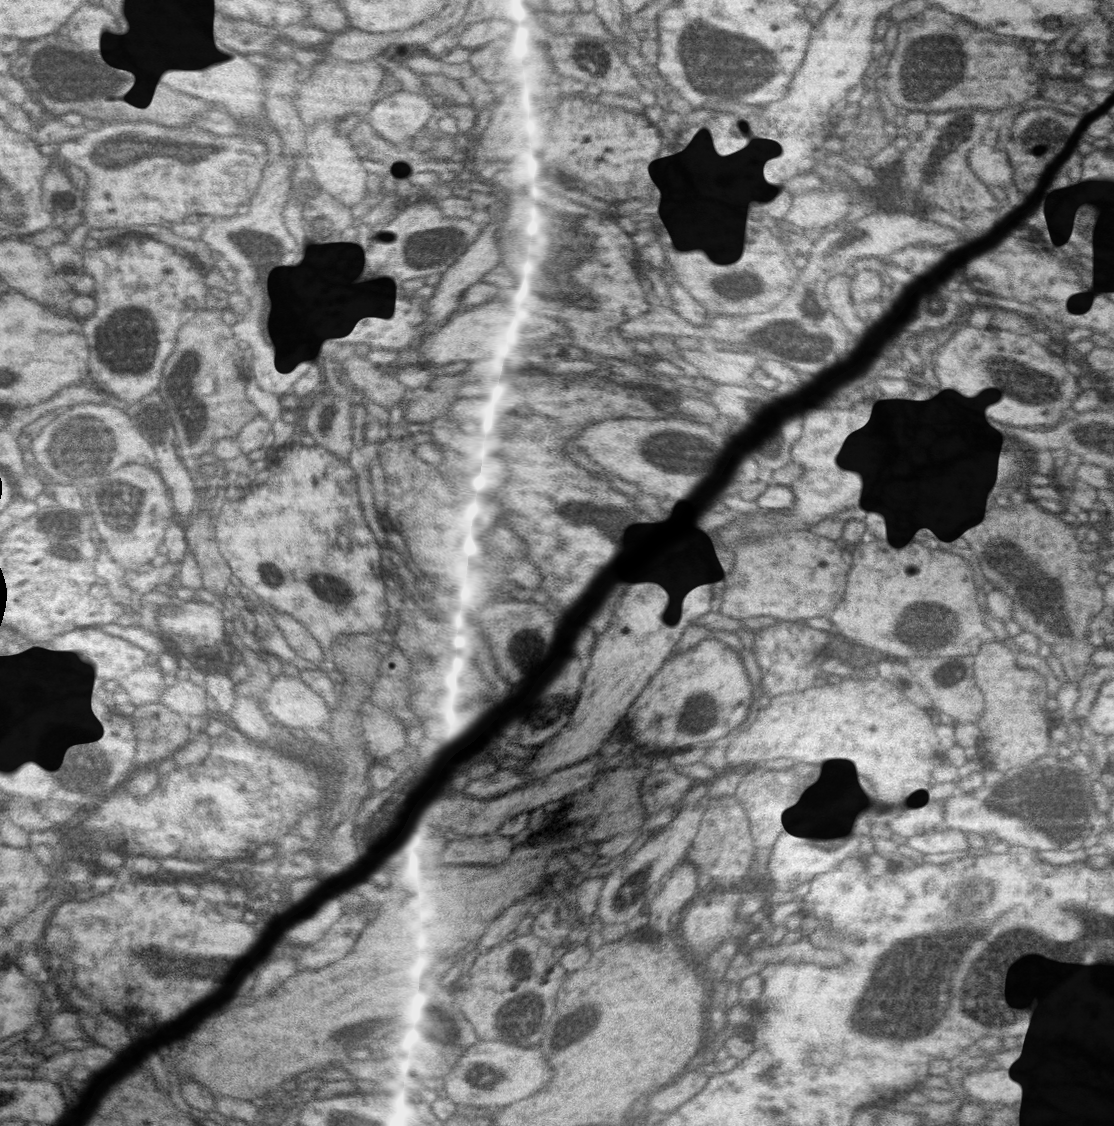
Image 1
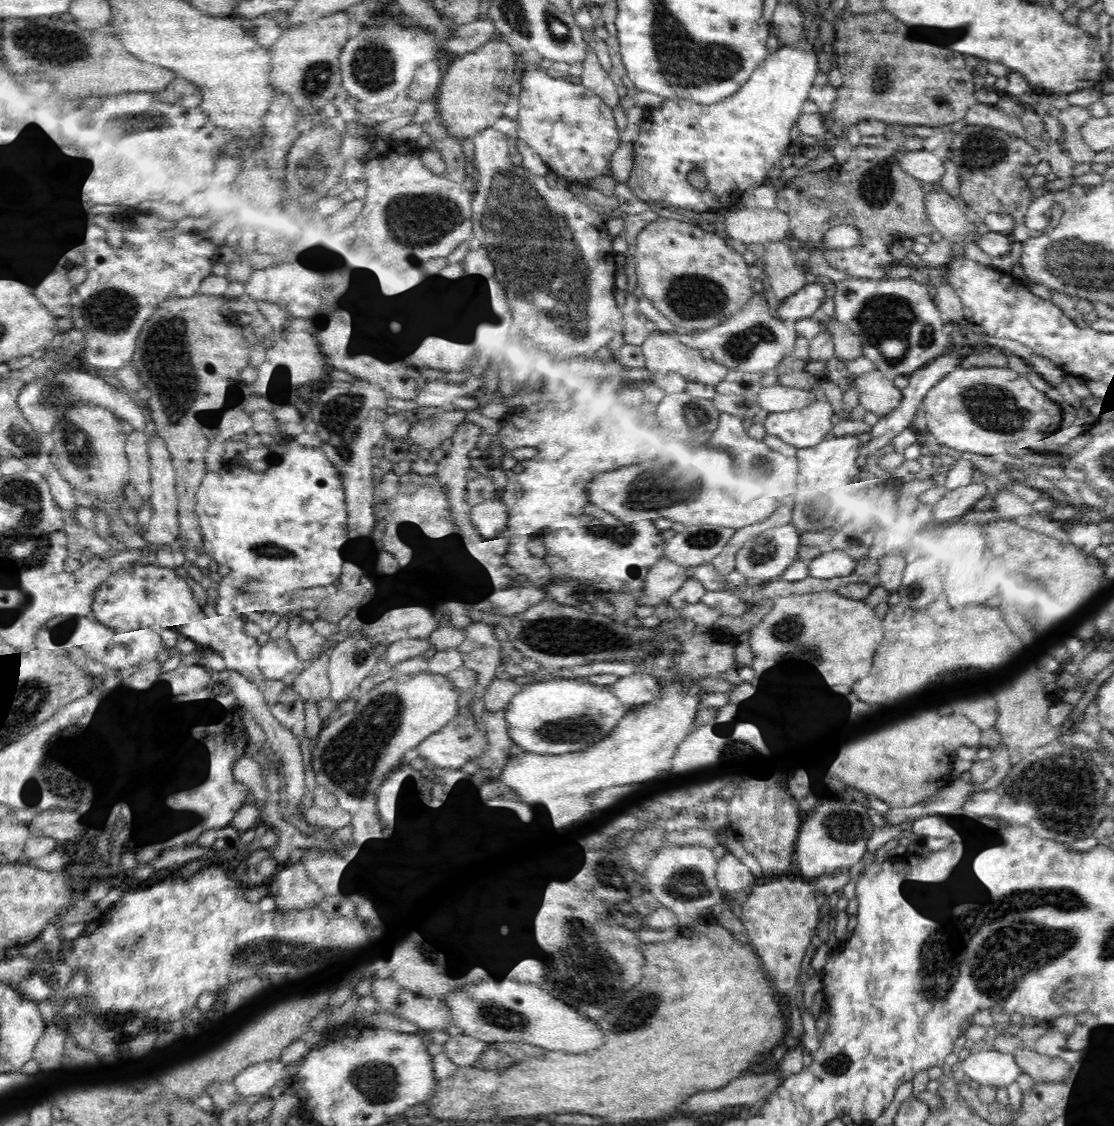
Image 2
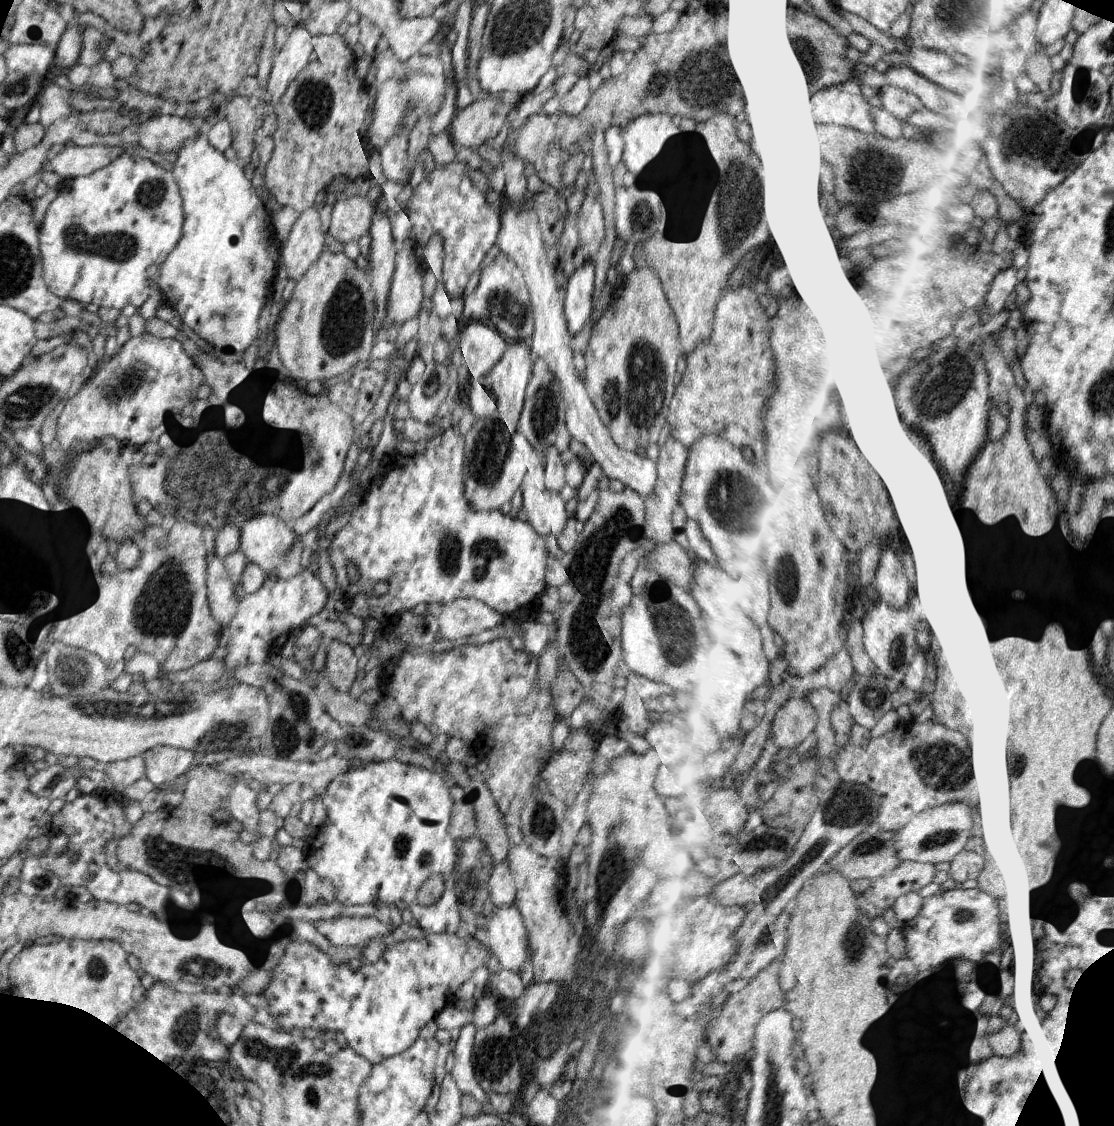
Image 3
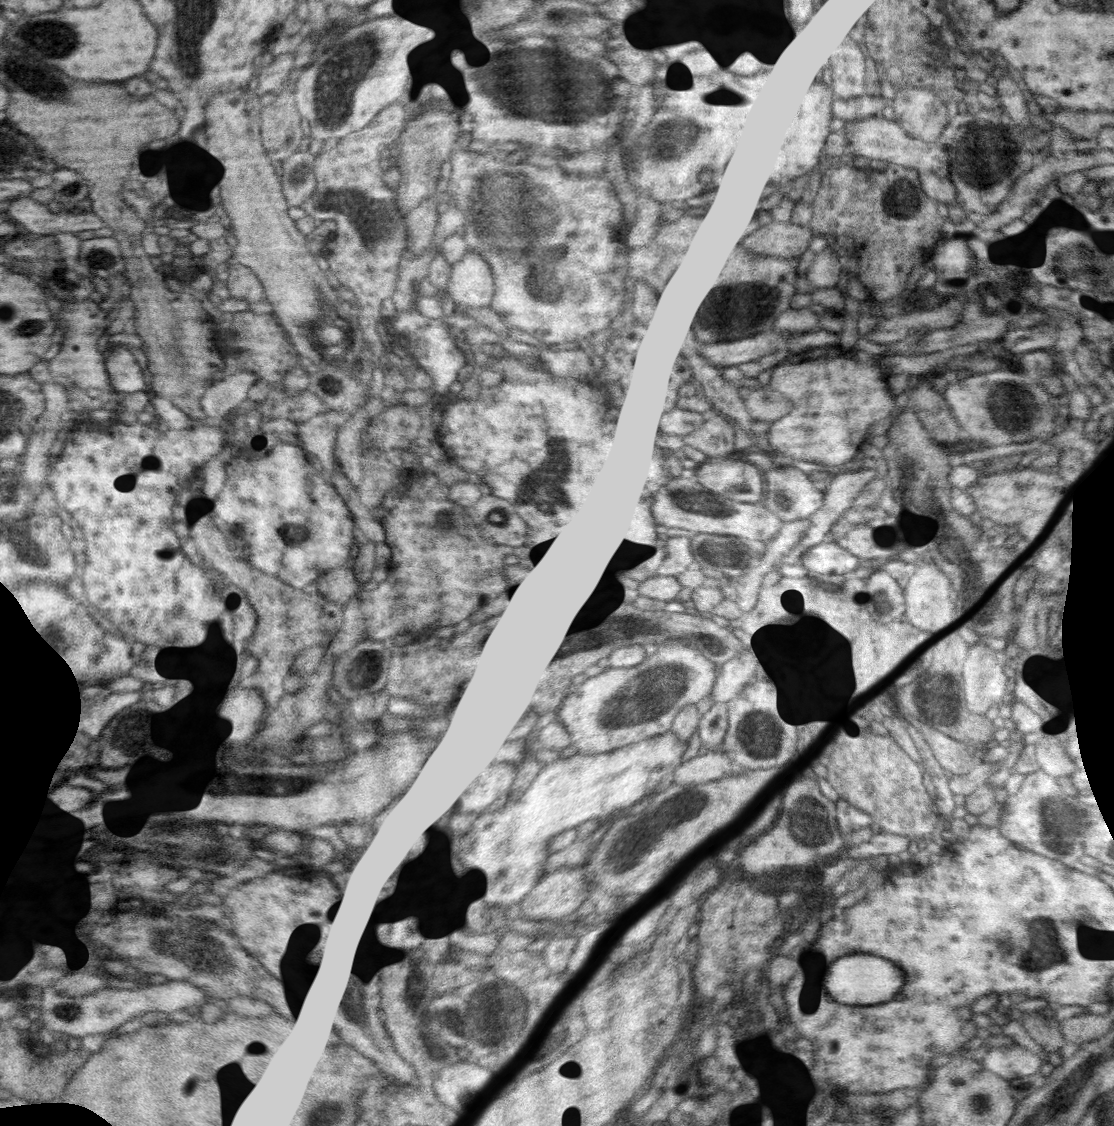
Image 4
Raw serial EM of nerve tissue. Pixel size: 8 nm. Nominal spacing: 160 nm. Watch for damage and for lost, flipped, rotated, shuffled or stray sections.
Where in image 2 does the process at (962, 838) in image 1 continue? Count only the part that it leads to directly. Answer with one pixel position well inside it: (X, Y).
(931, 826)

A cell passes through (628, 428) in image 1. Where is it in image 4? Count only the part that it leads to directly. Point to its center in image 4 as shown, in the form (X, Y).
(689, 506)

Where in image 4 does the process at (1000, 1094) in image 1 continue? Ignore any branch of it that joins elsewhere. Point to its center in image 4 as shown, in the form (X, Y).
(1010, 1062)

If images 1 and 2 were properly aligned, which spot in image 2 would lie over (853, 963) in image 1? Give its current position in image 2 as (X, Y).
(892, 950)

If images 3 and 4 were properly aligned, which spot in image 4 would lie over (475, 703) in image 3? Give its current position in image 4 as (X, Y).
(429, 556)

